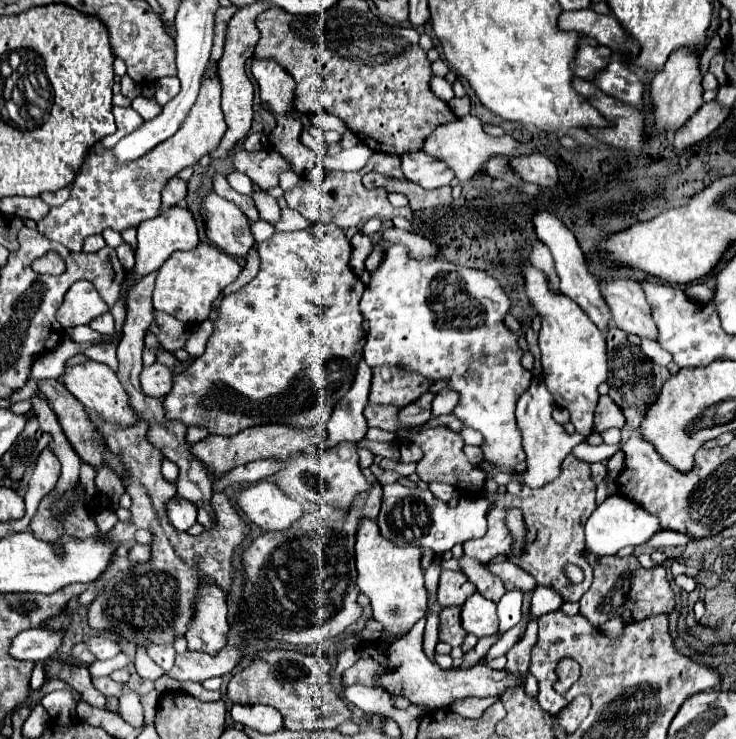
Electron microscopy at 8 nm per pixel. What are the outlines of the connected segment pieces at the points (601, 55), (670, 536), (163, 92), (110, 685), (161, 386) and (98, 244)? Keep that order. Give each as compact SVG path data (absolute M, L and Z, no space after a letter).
M582 43L578 47L578 53L576 53L576 61L572 65L574 69L574 75L580 77L580 79L586 79L586 81L592 81L596 79L596 75L606 67L610 65L612 61L612 51L608 47L592 47L588 43Z
M666 530L654 535L646 544L653 549L664 549L671 546L684 546L692 540L692 536L688 533Z
M162 77L160 81L156 81L156 101L160 105L166 105L178 93L180 93L178 77Z
M100 677L100 679L92 679L92 685L96 687L96 689L100 689L100 693L104 693L106 697L120 697L120 693L122 693L122 689L126 687L126 685L122 685L122 683L116 683L116 681L112 681L110 677Z
M154 363L150 367L144 367L142 375L140 375L144 393L152 395L152 397L168 395L172 389L172 379L174 379L174 373L162 363Z
M92 235L92 237L86 237L82 251L84 251L84 253L96 253L96 251L100 251L102 247L106 247L102 235Z

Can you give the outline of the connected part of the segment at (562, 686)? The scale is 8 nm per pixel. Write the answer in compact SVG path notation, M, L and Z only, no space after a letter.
M562 659L556 667L556 675L558 675L558 681L554 689L564 695L572 687L572 683L576 683L576 679L580 677L580 665L572 659Z

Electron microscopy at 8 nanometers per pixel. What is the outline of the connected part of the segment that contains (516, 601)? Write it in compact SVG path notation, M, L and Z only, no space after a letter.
M508 591L500 603L498 603L498 619L500 629L498 633L506 633L510 627L514 627L522 619L522 595L518 591Z

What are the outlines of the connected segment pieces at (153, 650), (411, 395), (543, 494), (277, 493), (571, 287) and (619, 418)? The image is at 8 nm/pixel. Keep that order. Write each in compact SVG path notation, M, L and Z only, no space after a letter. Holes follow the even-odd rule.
M152 645L152 647L148 649L148 655L150 655L152 661L158 663L166 673L168 673L168 669L174 667L174 655L176 655L176 651L174 651L172 645Z
M374 367L370 403L392 403L398 407L406 407L416 401L426 389L418 389L420 385L414 379L408 379L412 371L402 367Z
M568 455L560 465L560 477L556 481L550 481L548 485L540 489L530 489L528 485L522 485L520 495L510 493L494 493L492 495L492 517L488 523L488 533L480 539L472 539L464 543L464 553L468 557L474 557L478 561L488 563L490 559L504 555L510 563L516 563L524 571L536 577L540 585L550 585L558 589L566 601L580 601L580 597L590 589L592 585L592 567L584 559L584 525L587 519L596 509L594 501L596 485L592 481L590 463L576 459L574 455ZM508 509L518 509L524 519L526 535L524 535L524 547L520 553L514 553L514 539L512 533L506 527L506 513ZM572 563L578 565L584 571L584 581L574 585L568 581L564 567Z
M260 481L240 489L236 495L236 505L264 531L280 531L304 515L302 505L270 481Z
M538 213L534 217L534 227L536 227L536 233L538 233L540 241L550 247L552 257L556 261L556 271L558 271L558 277L560 277L560 293L564 293L566 297L576 301L584 309L584 313L592 319L592 323L600 331L606 333L610 329L612 315L610 315L610 309L608 309L608 305L606 305L606 301L600 293L600 287L598 287L596 279L586 269L584 255L582 255L582 249L578 247L576 237L566 229L566 225L562 221L558 221L558 217L554 213Z
M602 395L598 401L598 407L596 407L596 413L594 413L594 429L598 433L602 433L610 427L622 429L624 425L626 425L626 421L624 421L622 409L608 395Z

